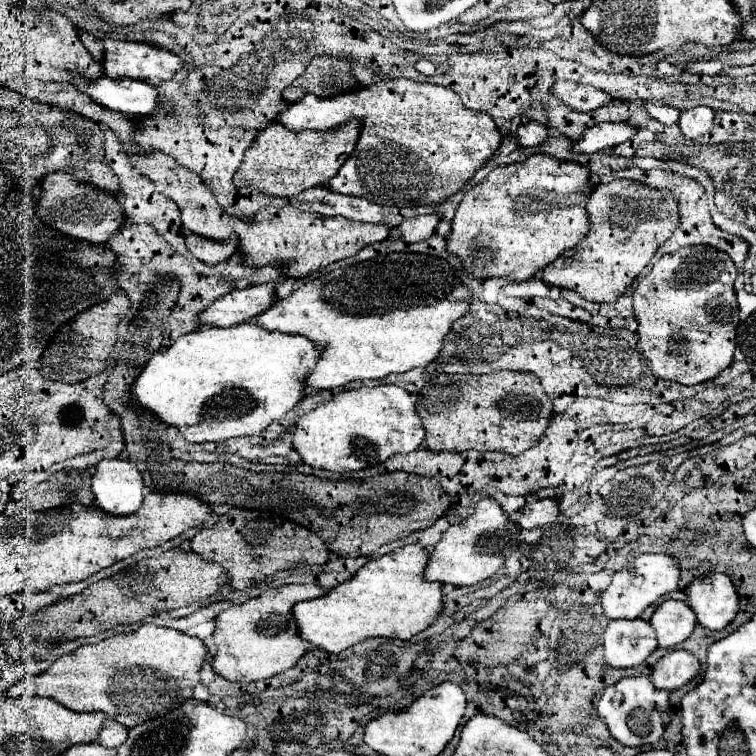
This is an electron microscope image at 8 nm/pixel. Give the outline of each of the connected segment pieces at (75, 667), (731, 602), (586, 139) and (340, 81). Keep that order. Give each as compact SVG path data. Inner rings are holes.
M140 625L136 631L130 633L116 633L100 643L94 645L82 645L76 647L72 653L62 655L56 659L48 671L40 673L32 681L18 681L8 695L18 697L18 695L42 695L56 699L64 707L80 713L92 713L92 711L102 711L110 719L122 723L124 727L136 727L148 719L156 719L178 707L184 699L192 697L192 689L200 681L200 665L206 657L206 645L190 637L186 633L180 633L176 629L168 627L158 627L158 625Z
M710 573L692 581L688 605L702 627L710 631L724 629L738 613L738 593L724 573Z
M600 123L582 133L582 137L572 145L574 153L596 153L602 149L612 149L618 143L634 135L636 127L628 123Z
M336 57L312 59L306 71L296 81L302 81L302 83L294 83L286 89L284 93L286 103L296 103L308 93L318 97L336 97L344 93L344 87L346 87L346 93L358 87L358 81L352 75L350 65L344 59L336 59Z

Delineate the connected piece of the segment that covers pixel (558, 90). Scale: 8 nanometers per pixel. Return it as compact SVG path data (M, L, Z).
M572 81L554 83L550 87L550 97L566 103L574 111L592 111L592 109L612 103L610 95L606 95L604 91L598 91L598 89L586 87L586 85L578 85Z

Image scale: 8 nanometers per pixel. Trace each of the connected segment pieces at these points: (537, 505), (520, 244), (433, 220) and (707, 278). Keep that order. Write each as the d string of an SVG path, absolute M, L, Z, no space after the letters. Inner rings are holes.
M540 499L530 503L530 507L524 507L518 515L516 525L520 529L538 529L542 525L554 523L558 517L558 505L556 499Z
M544 153L530 155L522 163L492 169L488 177L474 189L466 191L460 201L452 219L452 233L446 237L446 249L462 259L462 265L472 279L484 281L492 277L512 277L516 283L532 279L538 271L562 255L562 251L572 249L586 235L586 201L592 193L588 177L586 167L578 163L562 163Z
M436 213L408 219L406 223L402 223L402 225L398 227L398 231L400 231L400 239L406 241L406 243L426 241L426 239L436 231L438 221L440 221L440 217L438 217Z
M706 245L684 247L676 253L662 255L652 271L640 279L638 287L634 289L634 315L638 321L638 337L640 347L648 361L652 363L652 373L660 379L670 379L680 385L698 385L704 381L714 379L720 375L730 363L736 347L736 327L738 319L738 303L734 293L734 279L738 269L734 267L732 259Z

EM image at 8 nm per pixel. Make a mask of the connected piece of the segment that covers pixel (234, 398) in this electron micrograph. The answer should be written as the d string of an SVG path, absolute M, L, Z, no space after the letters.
M254 323L228 329L200 327L178 337L170 347L152 353L146 367L134 379L128 395L134 403L158 415L166 425L176 427L188 443L226 441L240 435L260 435L274 419L288 413L304 397L304 377L318 361L318 347L300 335L262 331Z

